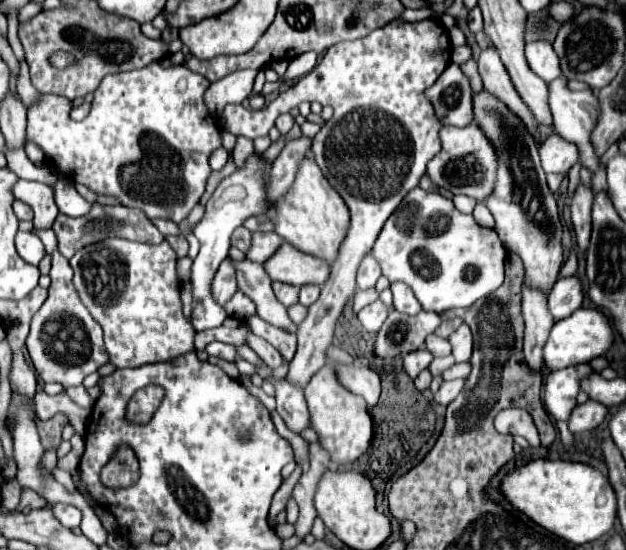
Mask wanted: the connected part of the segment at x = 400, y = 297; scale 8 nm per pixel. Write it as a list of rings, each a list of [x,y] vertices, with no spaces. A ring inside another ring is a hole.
[[[392,284],[390,290],[394,294],[394,308],[398,312],[408,314],[408,316],[416,316],[418,312],[422,312],[422,306],[418,304],[414,292],[406,284]]]

